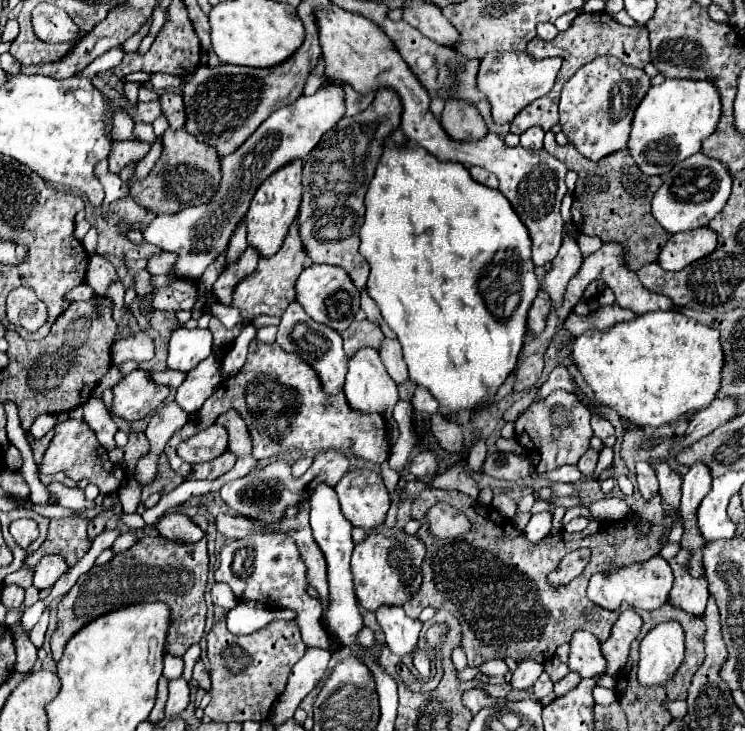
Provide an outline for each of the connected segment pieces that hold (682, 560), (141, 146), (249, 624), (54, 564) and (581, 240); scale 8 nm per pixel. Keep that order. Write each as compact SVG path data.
M684 548L674 556L674 588L672 588L672 606L680 608L690 616L702 616L708 602L708 582L706 578L694 580L688 576L688 554Z
M114 142L112 144L112 154L108 156L108 170L112 174L120 174L120 170L132 162L132 160L140 160L148 154L150 144L148 142Z
M240 602L228 612L228 630L232 634L252 634L272 620L294 620L292 610L272 610L262 602Z
M44 556L36 568L34 568L34 580L32 584L38 590L46 590L52 588L56 584L56 580L68 570L68 564L64 564L64 560L60 560L60 556Z
M578 234L578 246L582 250L584 256L590 256L592 252L598 250L598 242L602 242L598 236L584 236L584 234Z

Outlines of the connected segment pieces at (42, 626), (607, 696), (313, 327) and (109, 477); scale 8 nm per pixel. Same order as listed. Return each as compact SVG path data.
M46 608L44 612L42 612L42 616L40 616L38 624L36 624L36 626L32 628L32 632L30 632L30 640L32 640L32 644L34 644L36 648L40 648L40 646L42 646L42 640L44 640L45 638L48 623L49 623L49 609Z
M600 686L592 688L592 696L594 696L596 704L612 704L612 702L616 702L616 692L600 688Z
M292 302L286 312L282 314L282 322L278 326L278 336L276 342L282 350L286 352L294 352L298 354L302 360L306 360L318 374L322 390L330 396L342 392L344 386L344 376L348 372L348 360L346 354L342 350L342 336L332 330L332 328L324 328L324 324L316 324L310 320L310 316L300 308L300 304Z
M72 418L56 424L56 434L38 466L38 474L56 474L56 472L64 472L68 478L72 478L76 482L82 478L88 478L92 484L96 484L100 488L102 494L116 492L120 488L122 480L126 478L122 466L112 464L108 460L106 450L100 446L94 432L88 428L88 424L84 420L72 420Z

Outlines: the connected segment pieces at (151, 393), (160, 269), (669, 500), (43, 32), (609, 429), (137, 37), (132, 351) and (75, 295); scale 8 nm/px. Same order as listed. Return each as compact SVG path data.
M134 370L120 384L112 388L114 400L110 406L110 414L120 416L128 422L136 422L148 414L152 414L162 400L168 396L168 386L156 386L146 370Z
M158 252L154 254L150 260L148 260L148 266L146 270L150 274L166 274L168 268L172 268L176 264L176 254L168 254L168 252Z
M658 464L656 466L656 476L660 480L660 496L664 498L664 502L678 510L680 506L680 476L670 468L670 464Z
M38 4L32 10L32 24L34 24L36 38L48 44L68 42L76 38L78 32L74 20L54 4Z
M594 413L591 415L591 426L594 435L599 437L604 447L613 447L616 442L615 429L604 417L598 418Z
M152 16L148 18L148 22L144 23L141 26L140 30L136 34L134 34L134 36L130 37L122 44L125 53L135 52L139 48L140 42L142 41L142 38L144 38L144 36L146 36L146 34L148 33L151 24Z
M138 332L136 336L130 336L126 340L118 340L112 346L112 362L122 364L126 360L134 362L146 362L150 360L150 334Z
M80 284L80 286L72 288L72 290L64 296L64 300L70 300L70 302L92 300L92 298L94 298L94 290L92 290L92 286L88 286L88 284Z

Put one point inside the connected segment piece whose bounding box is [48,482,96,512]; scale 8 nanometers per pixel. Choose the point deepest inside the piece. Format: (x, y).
(74, 499)

